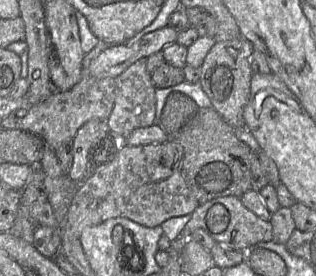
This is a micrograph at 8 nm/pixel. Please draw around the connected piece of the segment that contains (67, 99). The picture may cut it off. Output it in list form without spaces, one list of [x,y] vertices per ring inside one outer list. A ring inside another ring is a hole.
[[[83,70],[83,77],[72,89],[54,92],[53,95],[32,105],[21,120],[18,129],[39,136],[53,150],[62,143],[73,140],[77,131],[92,119],[107,120],[115,100],[115,79],[93,77]]]

